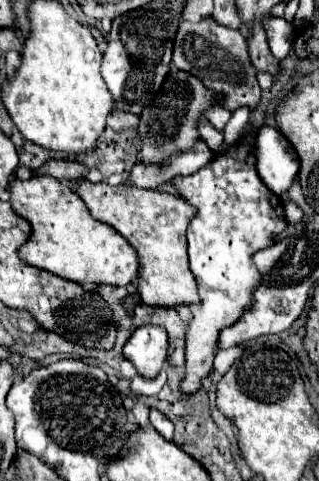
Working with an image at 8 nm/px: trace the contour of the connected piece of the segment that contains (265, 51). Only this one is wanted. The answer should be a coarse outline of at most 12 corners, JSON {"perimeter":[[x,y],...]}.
{"perimeter":[[254,21],[248,37],[254,67],[258,71],[280,73],[262,23]]}

